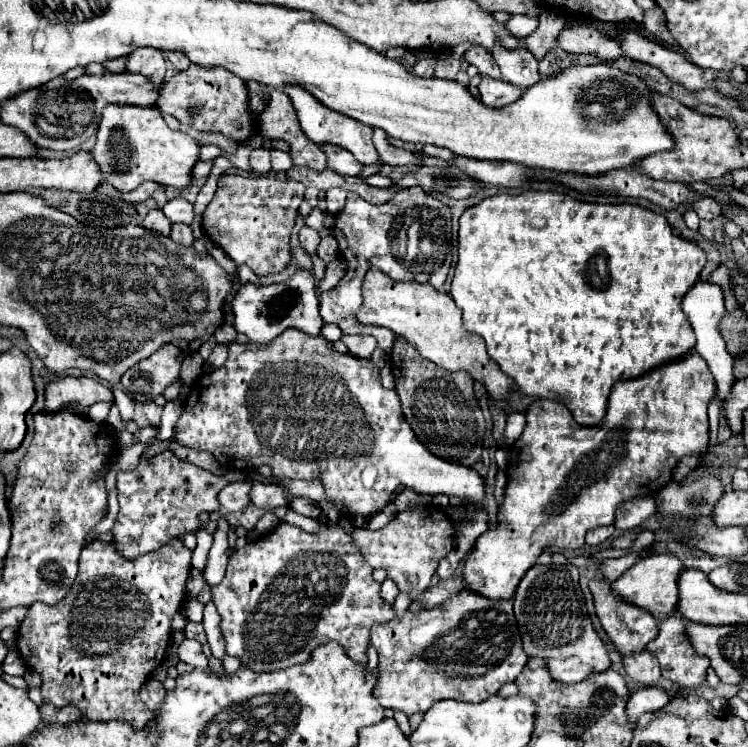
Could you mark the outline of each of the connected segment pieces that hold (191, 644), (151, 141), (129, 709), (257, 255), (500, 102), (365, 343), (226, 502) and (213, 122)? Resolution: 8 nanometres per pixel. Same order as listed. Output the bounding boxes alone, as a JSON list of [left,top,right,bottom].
[[179,640,207,668],[93,104,201,192],[17,540,191,728],[201,176,305,276],[479,78,521,108],[341,336,377,358],[219,478,253,512],[157,64,259,144]]

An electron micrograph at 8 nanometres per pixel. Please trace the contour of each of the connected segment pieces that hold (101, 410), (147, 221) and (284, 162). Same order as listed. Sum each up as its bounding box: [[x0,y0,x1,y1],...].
[[89,404,109,422],[141,210,171,236],[269,150,293,172]]

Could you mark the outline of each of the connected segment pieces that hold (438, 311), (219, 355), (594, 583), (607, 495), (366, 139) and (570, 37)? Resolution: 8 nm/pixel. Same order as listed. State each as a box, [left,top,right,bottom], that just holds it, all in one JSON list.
[[355,268,513,400],[205,344,227,370],[589,578,657,654],[461,352,715,600],[283,84,379,166],[557,24,623,60]]

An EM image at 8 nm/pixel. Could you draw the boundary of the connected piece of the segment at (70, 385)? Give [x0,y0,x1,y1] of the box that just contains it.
[45,378,113,410]

